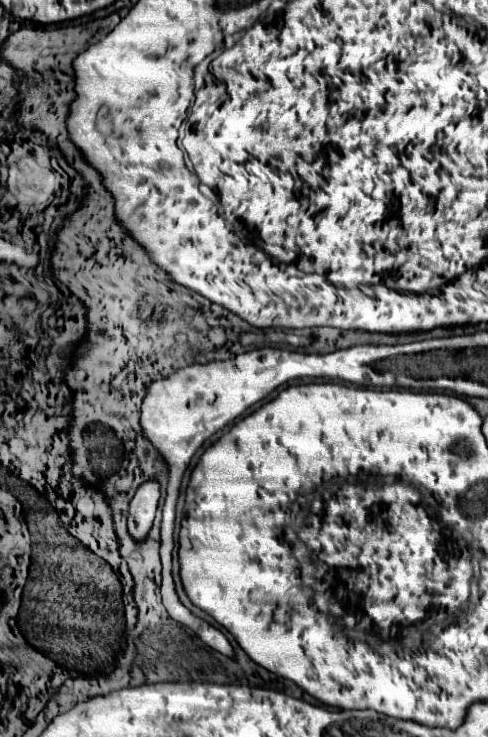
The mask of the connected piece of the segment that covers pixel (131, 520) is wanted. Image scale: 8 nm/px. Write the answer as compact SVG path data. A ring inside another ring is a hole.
M148 479L138 487L128 509L128 527L132 537L144 539L148 535L158 507L158 499L160 499L160 483L156 479Z

